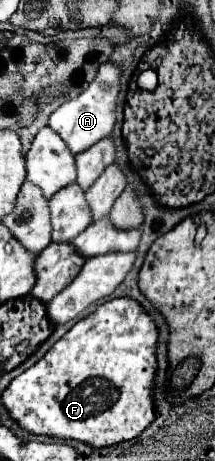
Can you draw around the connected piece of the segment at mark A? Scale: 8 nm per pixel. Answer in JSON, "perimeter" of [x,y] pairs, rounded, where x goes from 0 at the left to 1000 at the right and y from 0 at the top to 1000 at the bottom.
{"perimeter":[[[488,134],[460,148],[423,187],[386,204],[284,226],[237,247],[237,256],[228,256],[237,282],[274,286],[274,295],[293,299],[293,308],[312,312],[312,321],[330,325],[340,338],[377,334],[386,325],[414,325],[442,308],[460,308],[516,291],[526,269],[535,269],[535,221],[544,221],[544,204],[553,204],[553,165],[563,165],[563,152],[544,143],[526,143],[516,134]]]}

